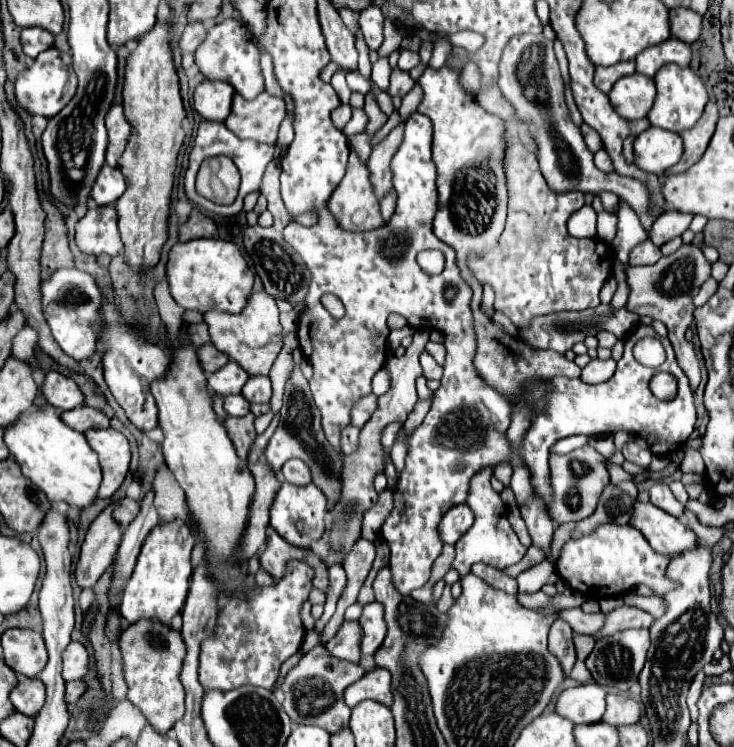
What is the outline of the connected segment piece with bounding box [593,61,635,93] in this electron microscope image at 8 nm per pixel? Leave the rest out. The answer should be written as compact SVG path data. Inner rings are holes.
M623 61L623 63L611 65L611 67L597 67L593 83L603 93L609 93L611 87L615 85L615 81L619 81L621 77L631 75L631 73L635 73L635 61Z

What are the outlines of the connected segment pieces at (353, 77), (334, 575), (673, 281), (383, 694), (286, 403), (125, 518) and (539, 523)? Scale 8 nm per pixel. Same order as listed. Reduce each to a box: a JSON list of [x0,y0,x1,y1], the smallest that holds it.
[[347,71,373,93],[314,565,347,632],[627,245,711,393],[345,667,393,707],[267,349,343,505],[115,497,141,527],[521,497,555,563]]

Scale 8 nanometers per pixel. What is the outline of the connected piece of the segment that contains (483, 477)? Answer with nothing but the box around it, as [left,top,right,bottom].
[453,469,527,575]

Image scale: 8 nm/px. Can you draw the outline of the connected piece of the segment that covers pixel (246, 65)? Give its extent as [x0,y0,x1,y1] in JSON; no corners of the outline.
[195,19,263,99]

